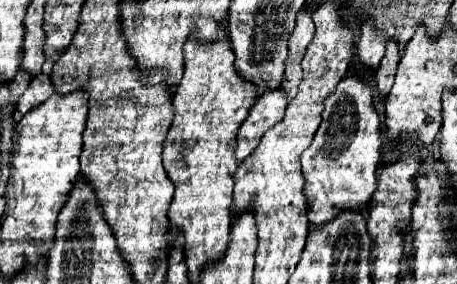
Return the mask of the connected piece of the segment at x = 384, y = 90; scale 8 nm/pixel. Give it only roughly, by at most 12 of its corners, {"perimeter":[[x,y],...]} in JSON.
{"perimeter":[[388,40],[386,54],[376,72],[380,96],[386,96],[394,84],[400,62],[400,46]]}

